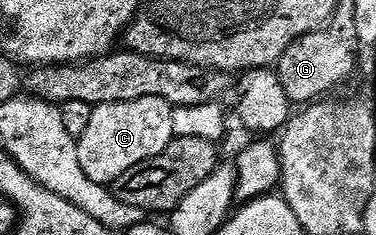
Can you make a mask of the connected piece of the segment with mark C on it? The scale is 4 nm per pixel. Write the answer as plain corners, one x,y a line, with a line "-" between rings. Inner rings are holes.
155,99
146,102
146,105
141,101
130,101
94,106
85,135
77,139
85,175
89,175
93,183
108,186
137,163
165,151
167,144
175,137
174,110
174,106
167,101
-
143,109
147,109
147,114

